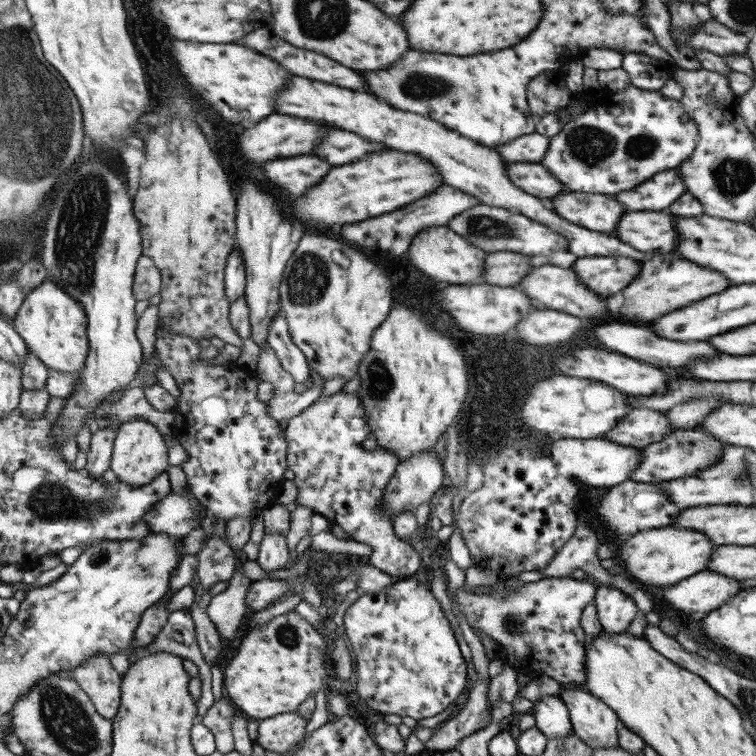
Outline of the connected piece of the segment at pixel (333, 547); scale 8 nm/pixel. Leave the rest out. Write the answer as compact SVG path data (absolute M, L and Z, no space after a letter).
M329 529L321 531L313 536L307 544L310 551L321 552L323 554L354 554L362 558L367 558L373 552L373 547L364 541L350 541L336 538Z

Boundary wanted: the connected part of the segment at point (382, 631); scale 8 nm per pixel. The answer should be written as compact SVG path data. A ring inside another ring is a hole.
M416 575L399 576L398 581L383 592L360 592L348 608L344 626L357 668L357 689L360 698L380 716L398 714L417 720L441 714L467 688L467 662L461 654L457 636L445 616L441 604L427 585Z

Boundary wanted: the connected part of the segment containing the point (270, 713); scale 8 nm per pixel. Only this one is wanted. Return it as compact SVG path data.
M287 612L246 635L237 656L225 670L225 689L238 709L262 721L287 712L298 712L308 698L315 698L329 681L325 668L328 638L297 612Z

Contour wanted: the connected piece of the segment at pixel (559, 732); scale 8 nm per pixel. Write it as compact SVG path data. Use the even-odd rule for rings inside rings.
M556 694L542 696L534 703L534 720L551 740L566 738L574 732L574 724L570 717L570 710L566 702Z

